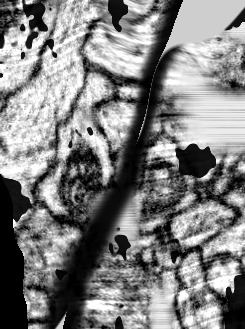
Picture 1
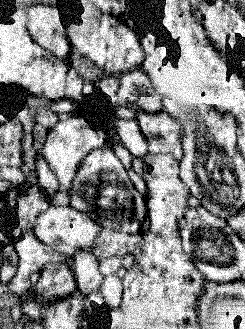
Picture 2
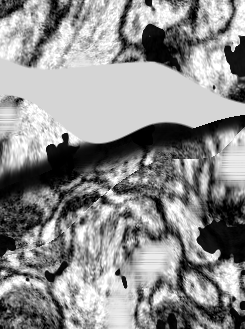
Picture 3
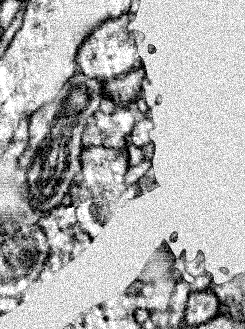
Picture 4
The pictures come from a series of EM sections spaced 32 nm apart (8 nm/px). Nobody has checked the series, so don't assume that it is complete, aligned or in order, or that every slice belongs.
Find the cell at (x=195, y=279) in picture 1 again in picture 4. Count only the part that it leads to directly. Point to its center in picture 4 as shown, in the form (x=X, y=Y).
(x=177, y=303)

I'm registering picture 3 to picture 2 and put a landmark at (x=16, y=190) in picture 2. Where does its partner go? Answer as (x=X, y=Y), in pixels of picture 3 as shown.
(x=236, y=217)

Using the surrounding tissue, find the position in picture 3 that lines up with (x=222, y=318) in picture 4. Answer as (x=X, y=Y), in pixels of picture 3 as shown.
(x=222, y=309)

